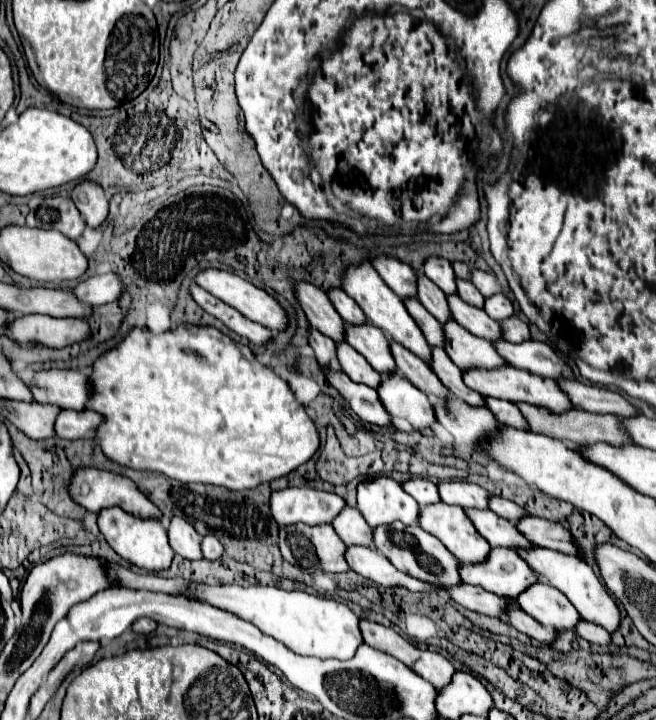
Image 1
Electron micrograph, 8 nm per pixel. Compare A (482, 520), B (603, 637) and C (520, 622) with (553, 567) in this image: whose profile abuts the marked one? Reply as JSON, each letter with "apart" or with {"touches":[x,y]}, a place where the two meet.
{"A":{"touches":[529,550]},"B":{"touches":[598,625]},"C":"apart"}

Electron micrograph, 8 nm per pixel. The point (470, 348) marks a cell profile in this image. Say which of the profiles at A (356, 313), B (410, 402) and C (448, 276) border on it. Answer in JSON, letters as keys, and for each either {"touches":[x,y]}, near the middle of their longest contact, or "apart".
{"A":"apart","B":"apart","C":"apart"}

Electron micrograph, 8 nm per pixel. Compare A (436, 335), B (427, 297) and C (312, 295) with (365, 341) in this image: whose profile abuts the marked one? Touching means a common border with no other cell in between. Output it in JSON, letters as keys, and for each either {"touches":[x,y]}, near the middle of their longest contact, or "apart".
{"A":"apart","B":"apart","C":{"touches":[346,333]}}

